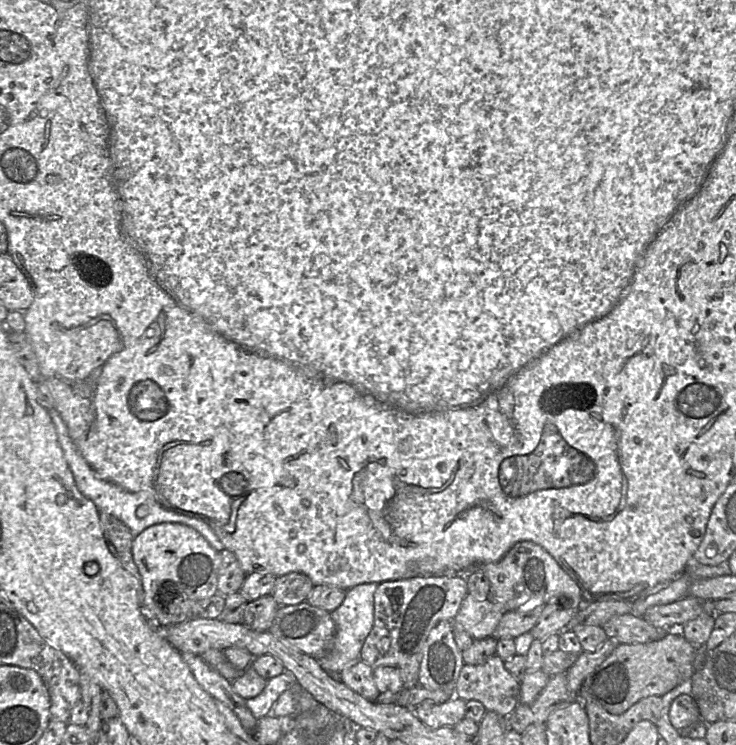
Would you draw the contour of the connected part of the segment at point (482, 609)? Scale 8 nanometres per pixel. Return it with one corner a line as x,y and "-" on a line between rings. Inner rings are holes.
467,594
452,621
453,629
459,627
475,639
492,637
505,612
489,599
479,601

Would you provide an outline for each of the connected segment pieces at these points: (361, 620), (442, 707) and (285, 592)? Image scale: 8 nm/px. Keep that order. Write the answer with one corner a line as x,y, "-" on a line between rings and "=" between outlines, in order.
364,583
346,592
342,604
331,612
335,623
335,635
327,651
316,657
320,666
338,677
342,671
361,660
361,650
374,624
374,594
380,583
=
453,696
441,704
424,703
413,709
413,711
416,716
430,728
453,728
465,718
466,702
=
291,572
277,577
270,595
279,606
296,605
307,600
314,586
307,575

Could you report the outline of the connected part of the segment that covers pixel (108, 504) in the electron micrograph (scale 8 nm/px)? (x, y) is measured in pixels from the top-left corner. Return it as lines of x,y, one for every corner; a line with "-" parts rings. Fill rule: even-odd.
56,409
47,411
52,419
53,424
55,425
58,442
63,450
64,458
73,474
74,481
78,490
86,498
94,502
99,512
105,512
119,519
130,529
134,537
136,537
146,528
155,524
163,522
180,523
190,526
196,531
198,531
207,540
207,542
218,552
225,549
225,546
214,533
214,531
206,522
202,521
201,519
166,508
165,506
159,503
159,501
151,492
127,491
114,483
98,478
91,469
91,467
88,465
86,460
79,453
78,449
70,438
68,428
58,411

